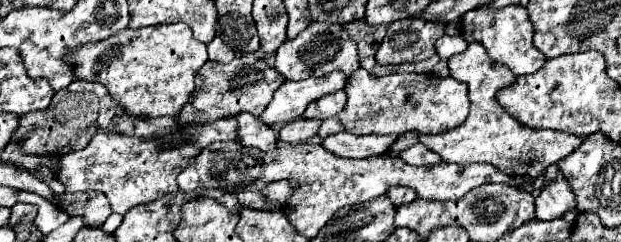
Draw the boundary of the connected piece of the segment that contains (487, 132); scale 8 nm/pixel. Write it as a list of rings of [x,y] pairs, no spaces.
[[[470,43],[466,51],[454,55],[448,59],[450,77],[456,81],[466,83],[468,95],[470,95],[470,113],[466,121],[450,131],[436,133],[436,135],[422,135],[420,143],[426,145],[430,151],[438,153],[442,161],[456,163],[456,165],[470,165],[470,163],[490,163],[498,171],[506,175],[530,175],[532,179],[540,175],[542,169],[556,163],[558,159],[564,159],[574,151],[584,137],[568,135],[568,133],[556,133],[548,129],[528,129],[522,127],[516,119],[512,119],[498,103],[496,103],[496,91],[502,87],[508,87],[514,83],[514,73],[508,67],[502,67],[500,63],[494,63],[488,55],[482,43]]]

